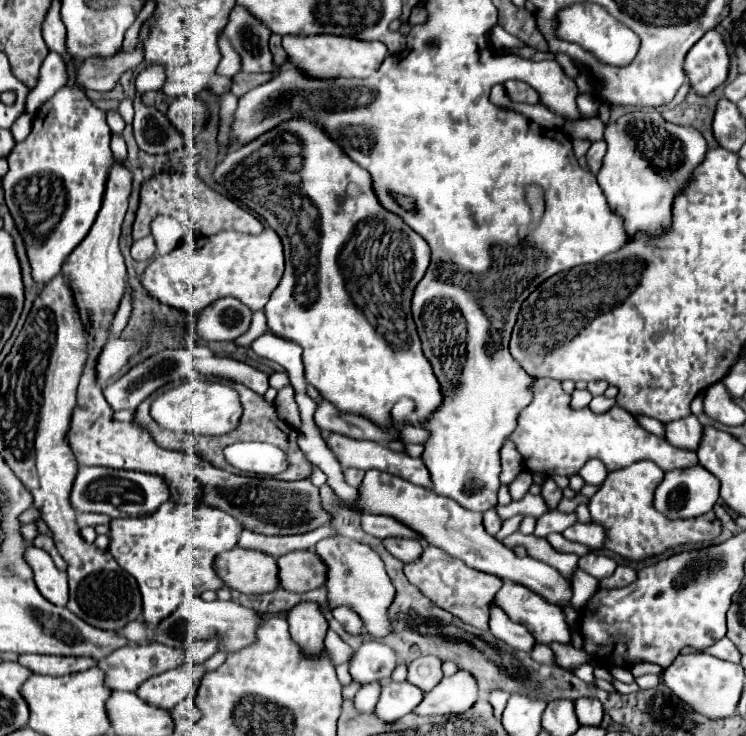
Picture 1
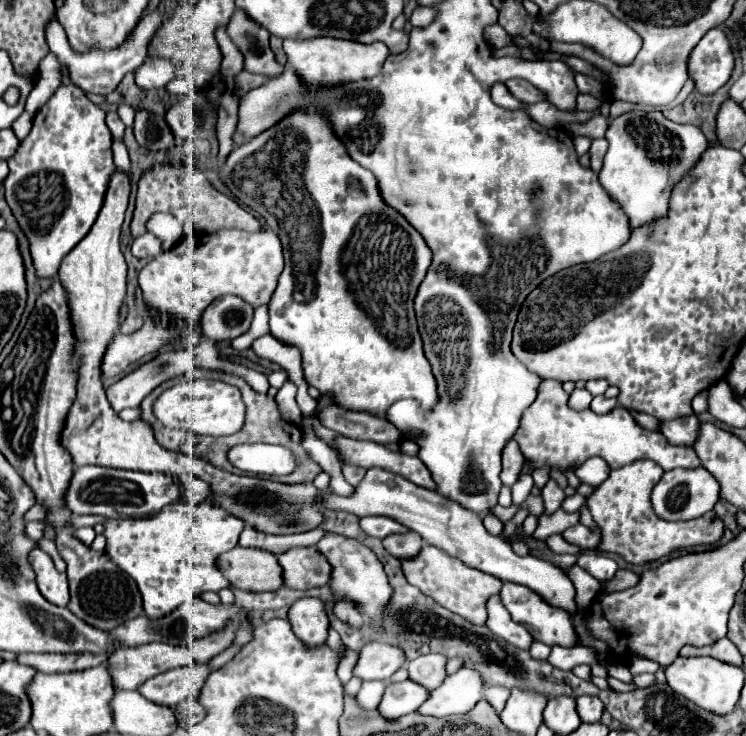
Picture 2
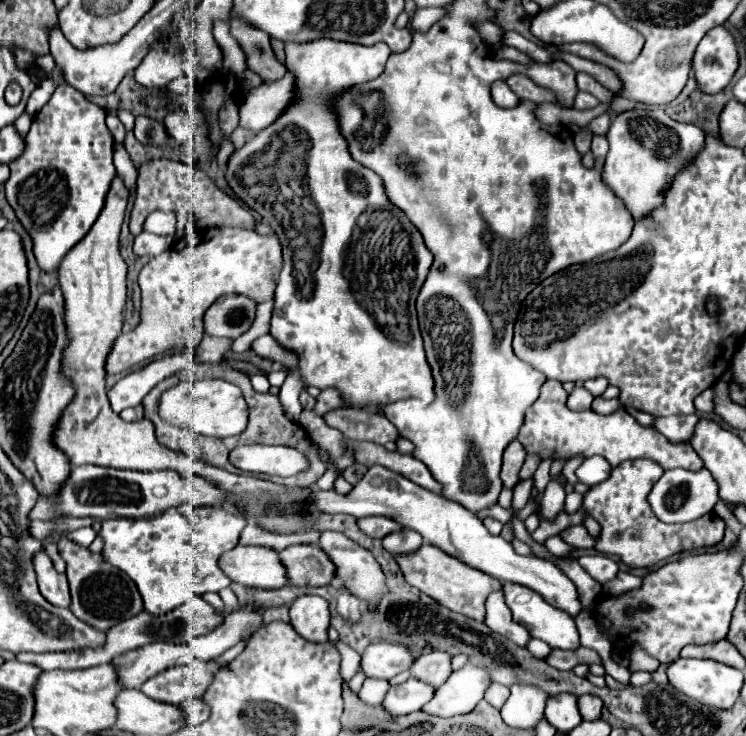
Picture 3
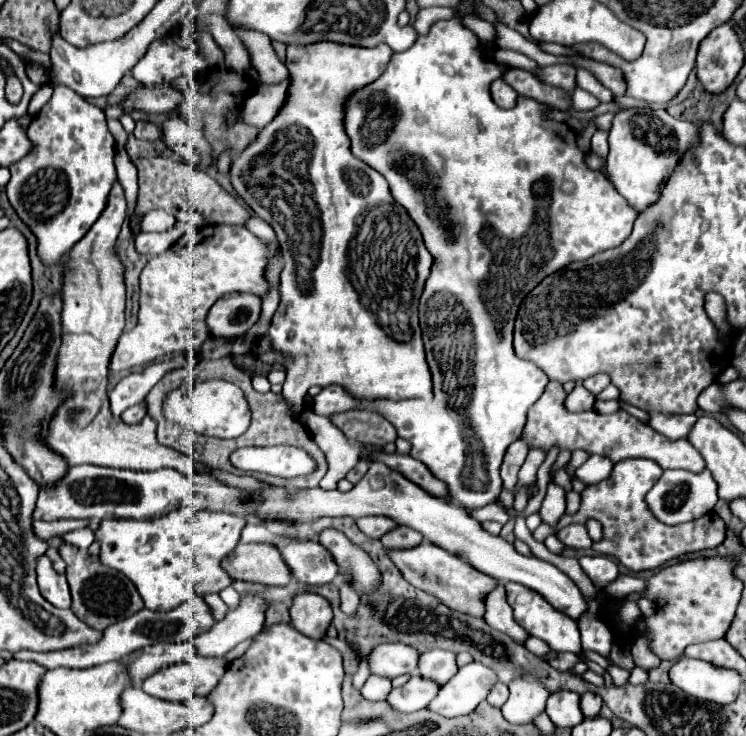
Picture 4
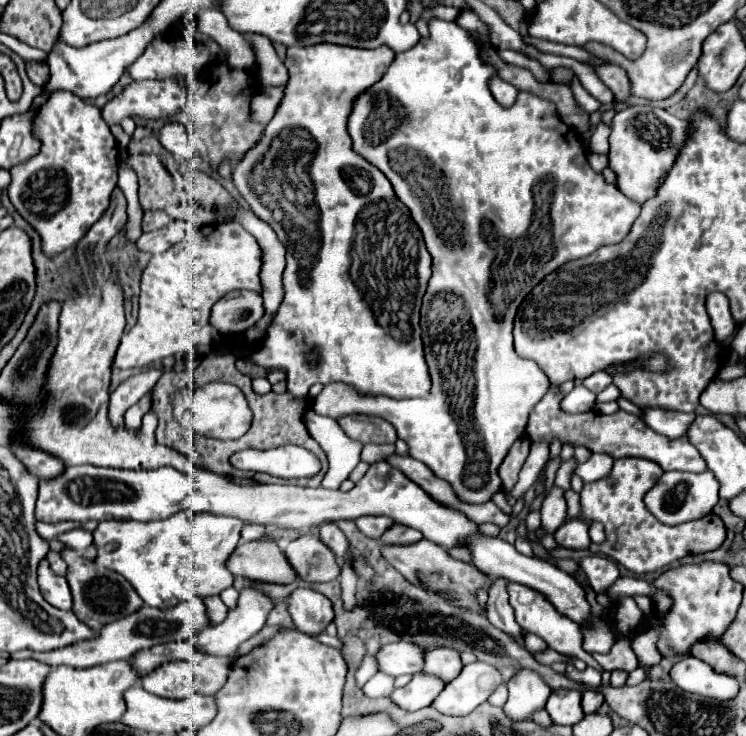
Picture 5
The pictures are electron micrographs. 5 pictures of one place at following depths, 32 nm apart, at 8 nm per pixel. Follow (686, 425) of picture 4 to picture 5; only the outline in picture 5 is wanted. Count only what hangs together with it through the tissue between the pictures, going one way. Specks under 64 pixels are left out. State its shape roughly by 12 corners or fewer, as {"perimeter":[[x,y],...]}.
{"perimeter":[[642,408],[642,420],[652,430],[684,436],[694,412]]}

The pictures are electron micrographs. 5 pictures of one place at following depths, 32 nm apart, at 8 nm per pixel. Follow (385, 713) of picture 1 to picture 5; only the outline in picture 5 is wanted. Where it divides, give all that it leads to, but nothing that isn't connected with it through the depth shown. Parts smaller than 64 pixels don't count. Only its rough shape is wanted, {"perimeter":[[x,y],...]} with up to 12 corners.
{"perimeter":[[414,674],[390,696],[404,710],[434,702],[446,682],[434,674]]}

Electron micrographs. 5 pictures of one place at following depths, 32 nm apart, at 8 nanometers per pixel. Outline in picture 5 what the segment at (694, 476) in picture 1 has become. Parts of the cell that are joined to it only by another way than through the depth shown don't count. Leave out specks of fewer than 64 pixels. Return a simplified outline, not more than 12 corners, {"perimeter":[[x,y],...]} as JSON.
{"perimeter":[[664,472],[646,508],[676,526],[712,512],[712,472]]}

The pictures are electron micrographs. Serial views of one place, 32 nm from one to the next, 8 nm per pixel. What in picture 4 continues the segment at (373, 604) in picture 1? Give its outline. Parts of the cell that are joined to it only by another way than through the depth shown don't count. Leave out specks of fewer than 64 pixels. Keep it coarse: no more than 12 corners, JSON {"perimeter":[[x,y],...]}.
{"perimeter":[[324,528],[320,544],[352,574],[362,592],[380,584],[380,572],[364,550],[340,530]]}

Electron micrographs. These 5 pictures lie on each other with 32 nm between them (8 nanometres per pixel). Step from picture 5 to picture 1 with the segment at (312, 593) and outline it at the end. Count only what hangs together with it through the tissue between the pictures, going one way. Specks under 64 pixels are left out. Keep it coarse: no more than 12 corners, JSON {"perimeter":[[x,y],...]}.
{"perimeter":[[298,602],[288,612],[292,638],[316,656],[328,622],[318,602]]}

